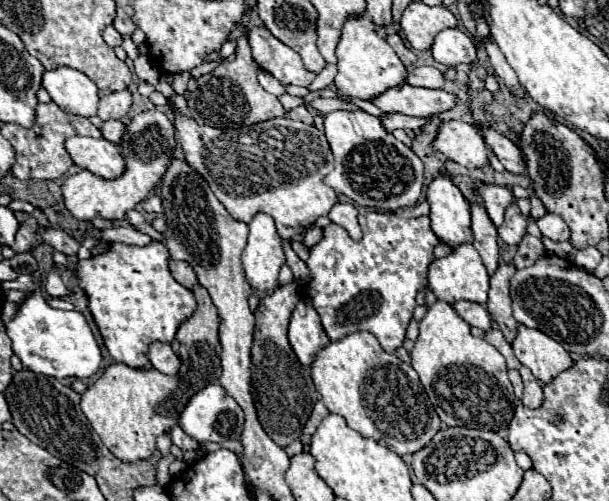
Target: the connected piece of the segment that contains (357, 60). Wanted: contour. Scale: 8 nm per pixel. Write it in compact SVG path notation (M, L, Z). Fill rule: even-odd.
M367 16L351 18L343 26L341 40L337 44L337 76L333 80L341 98L371 100L383 94L383 90L407 84L407 68L397 58L393 48L379 38L373 22Z

